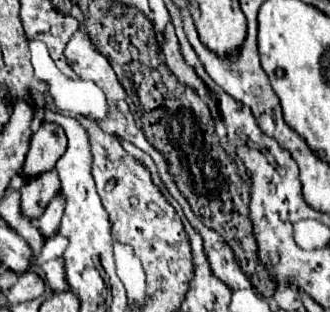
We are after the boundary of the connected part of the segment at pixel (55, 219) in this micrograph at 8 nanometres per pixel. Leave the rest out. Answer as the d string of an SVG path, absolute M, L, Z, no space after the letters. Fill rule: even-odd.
M57 193L49 201L45 213L39 219L39 231L41 231L43 237L49 237L49 235L53 235L59 229L59 223L61 223L61 217L63 217L63 209L65 209L65 197L61 193Z

